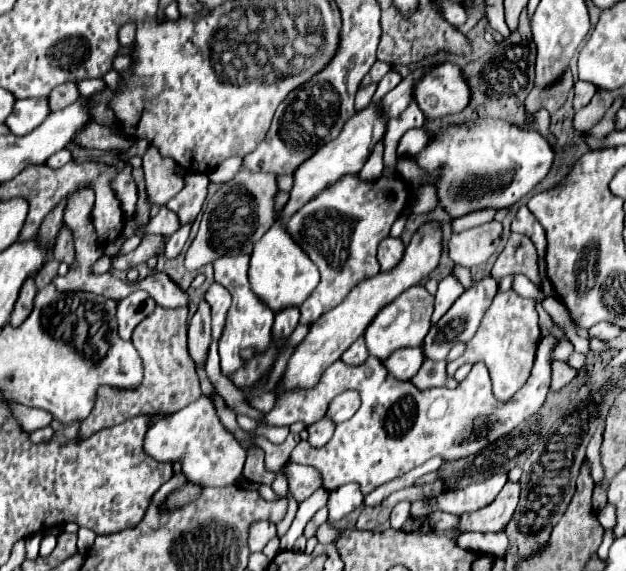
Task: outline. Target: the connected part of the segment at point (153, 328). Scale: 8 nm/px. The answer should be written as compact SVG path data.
M155 307L155 311L135 327L131 339L143 361L143 383L139 389L115 389L109 385L100 387L93 411L81 421L75 441L83 441L101 429L119 425L131 417L157 417L179 411L201 397L195 363L187 351L187 309Z

